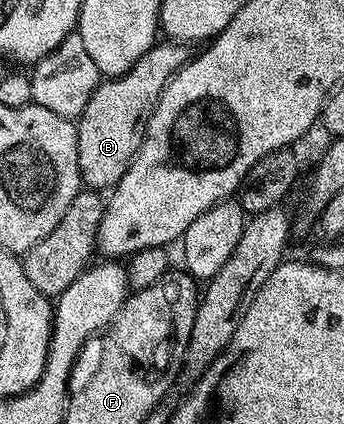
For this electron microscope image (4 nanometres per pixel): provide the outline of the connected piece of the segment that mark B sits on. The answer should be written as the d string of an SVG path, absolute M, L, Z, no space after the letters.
M157 41L141 56L137 65L133 65L133 69L129 69L124 75L104 78L93 93L93 97L89 97L89 105L85 105L82 115L77 120L77 157L80 180L90 190L106 192L108 189L114 189L121 181L121 177L125 177L129 165L135 159L135 154L139 152L139 146L145 137L145 129L149 125L149 117L161 93L170 79L189 61L187 51L189 47L186 43Z

